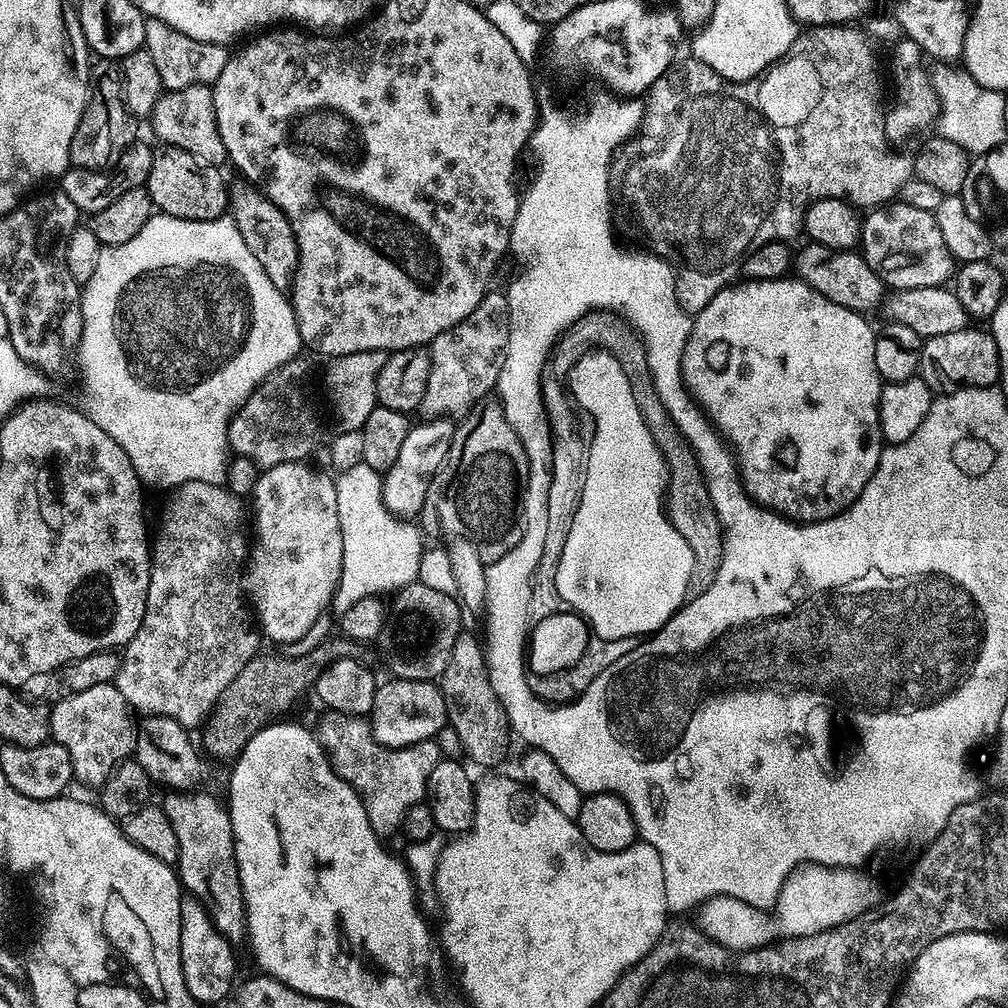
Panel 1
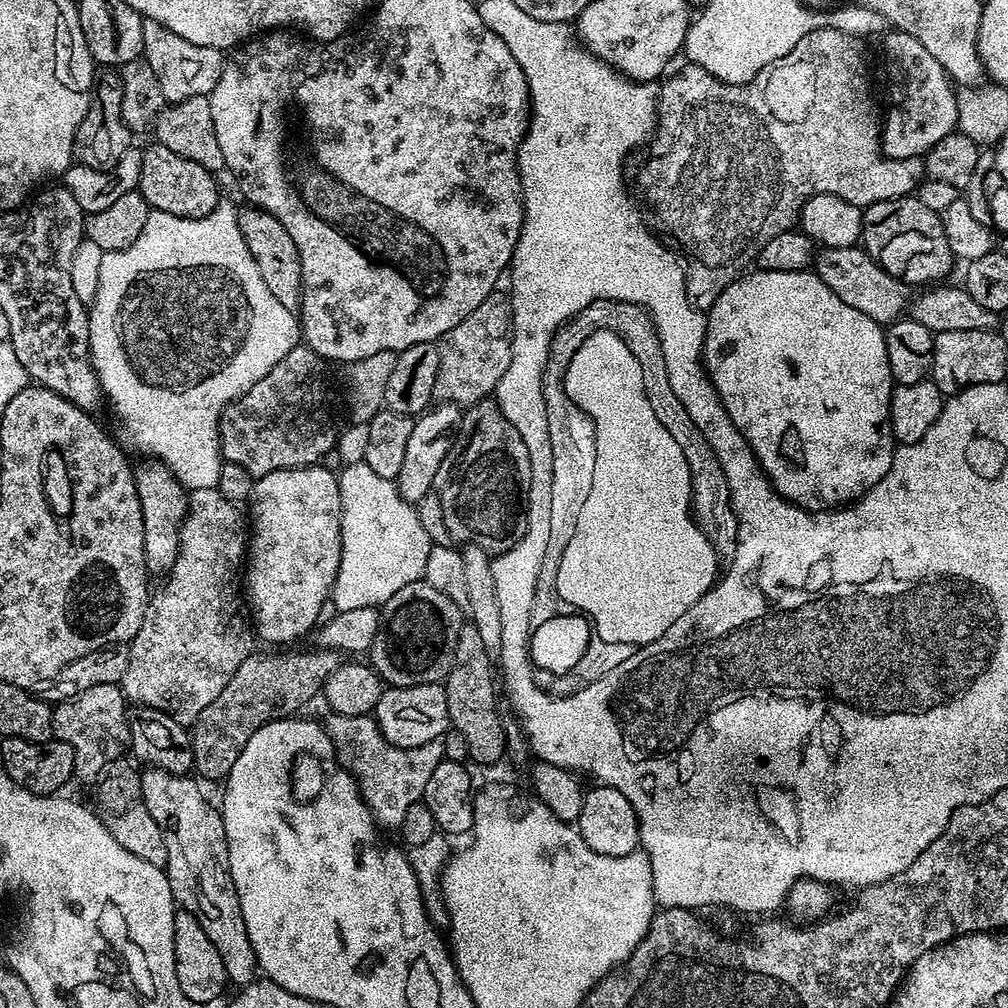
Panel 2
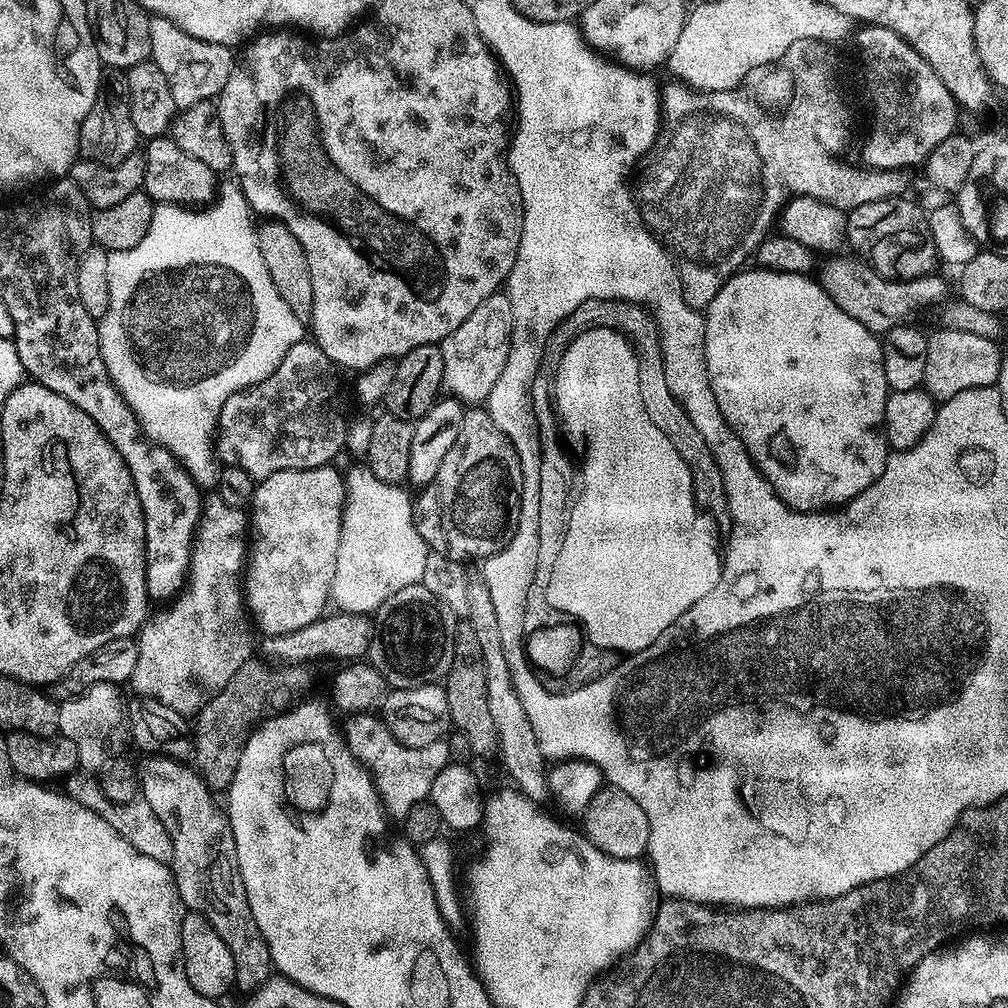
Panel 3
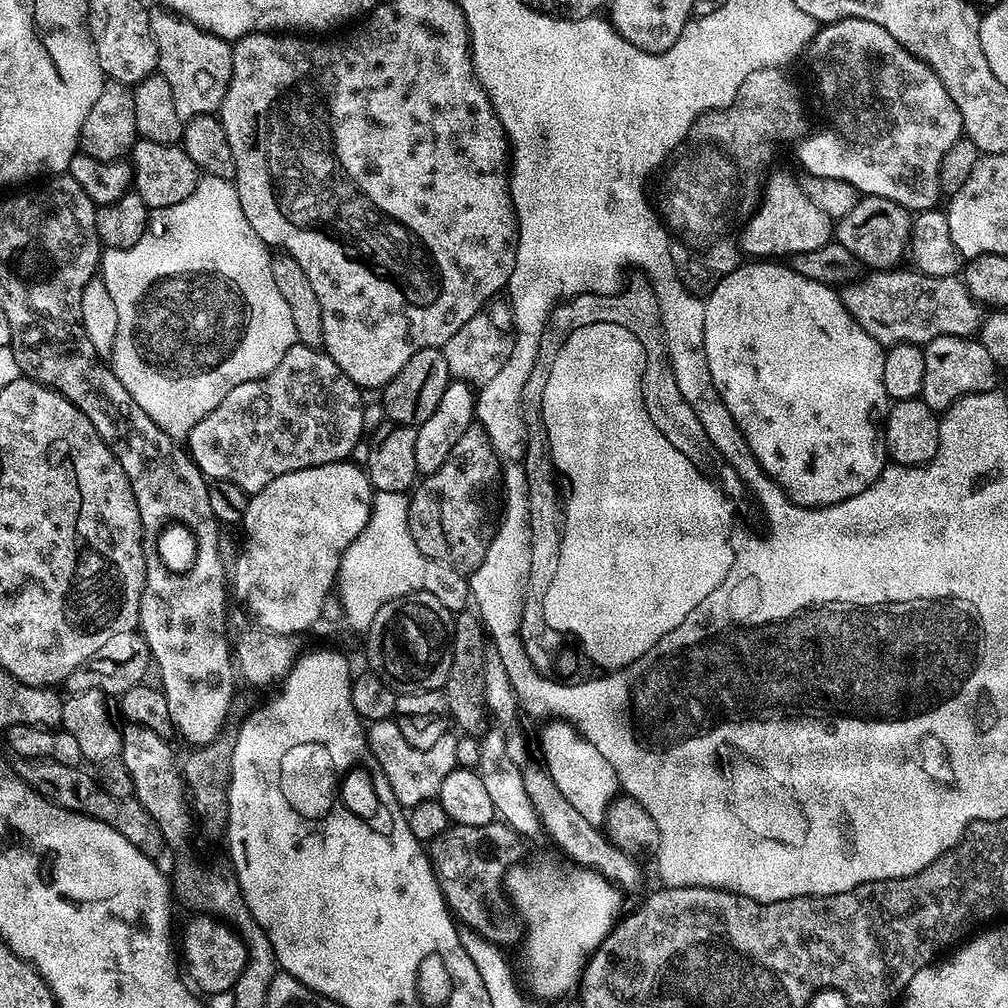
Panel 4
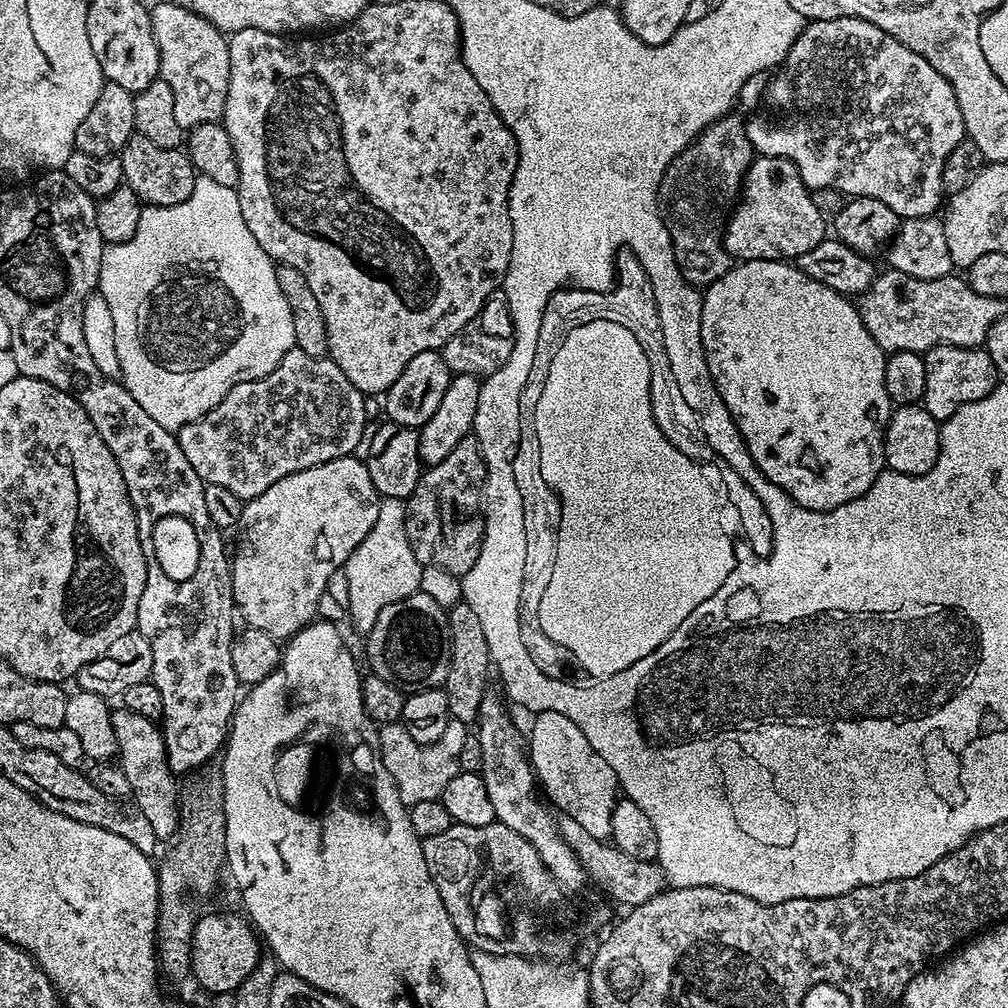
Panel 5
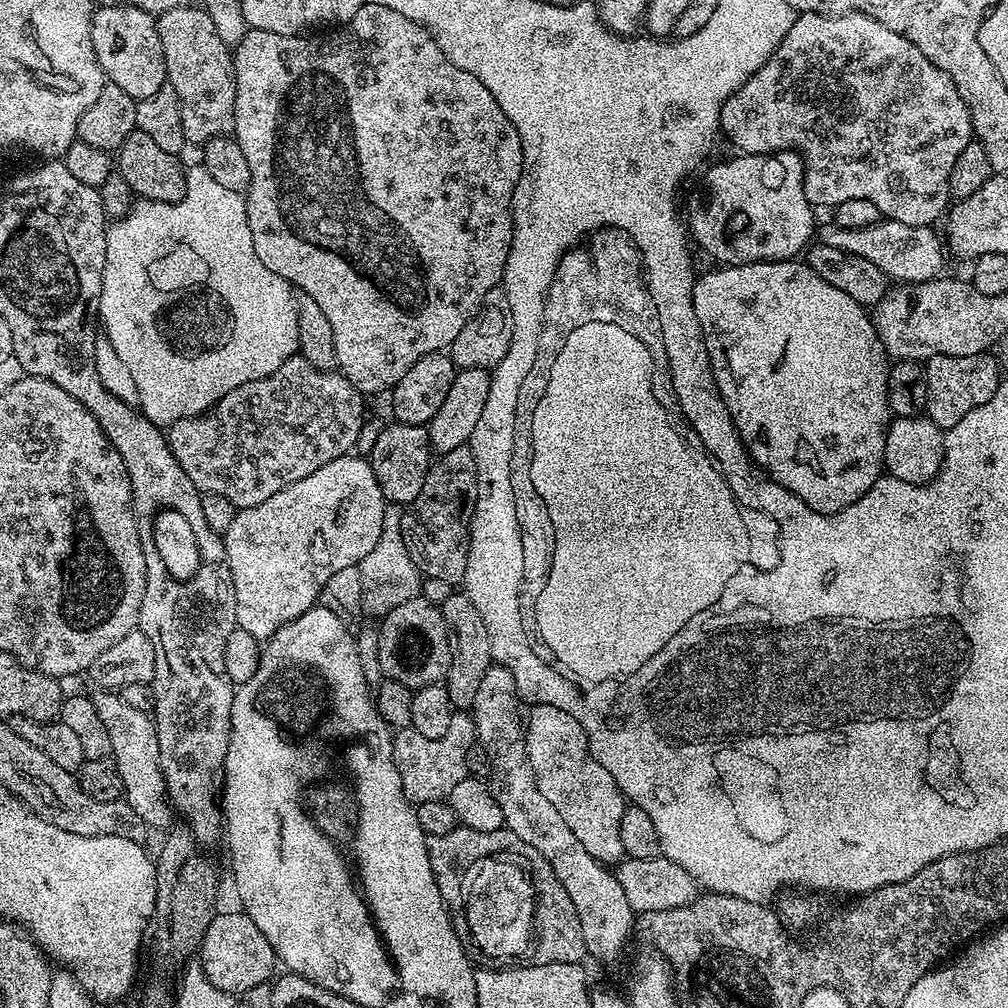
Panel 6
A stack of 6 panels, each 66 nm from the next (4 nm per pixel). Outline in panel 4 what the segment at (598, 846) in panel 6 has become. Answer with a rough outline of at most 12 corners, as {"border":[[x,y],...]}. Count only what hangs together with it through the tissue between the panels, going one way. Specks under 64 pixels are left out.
{"border":[[574,730],[541,742],[554,786],[603,825],[621,791],[614,766]]}

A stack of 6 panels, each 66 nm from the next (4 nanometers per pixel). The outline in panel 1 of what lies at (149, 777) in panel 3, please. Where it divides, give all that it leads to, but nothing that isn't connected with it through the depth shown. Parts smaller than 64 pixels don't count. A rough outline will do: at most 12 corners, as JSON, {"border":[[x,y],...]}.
{"border":[[193,790],[162,801],[180,883],[229,942],[246,913],[227,807]]}

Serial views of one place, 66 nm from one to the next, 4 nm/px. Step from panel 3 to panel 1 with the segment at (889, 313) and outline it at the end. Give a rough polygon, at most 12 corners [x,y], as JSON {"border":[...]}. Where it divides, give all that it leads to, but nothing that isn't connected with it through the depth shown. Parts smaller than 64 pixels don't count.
{"border":[[815,242],[794,272],[818,294],[861,314],[886,285],[856,250]]}

